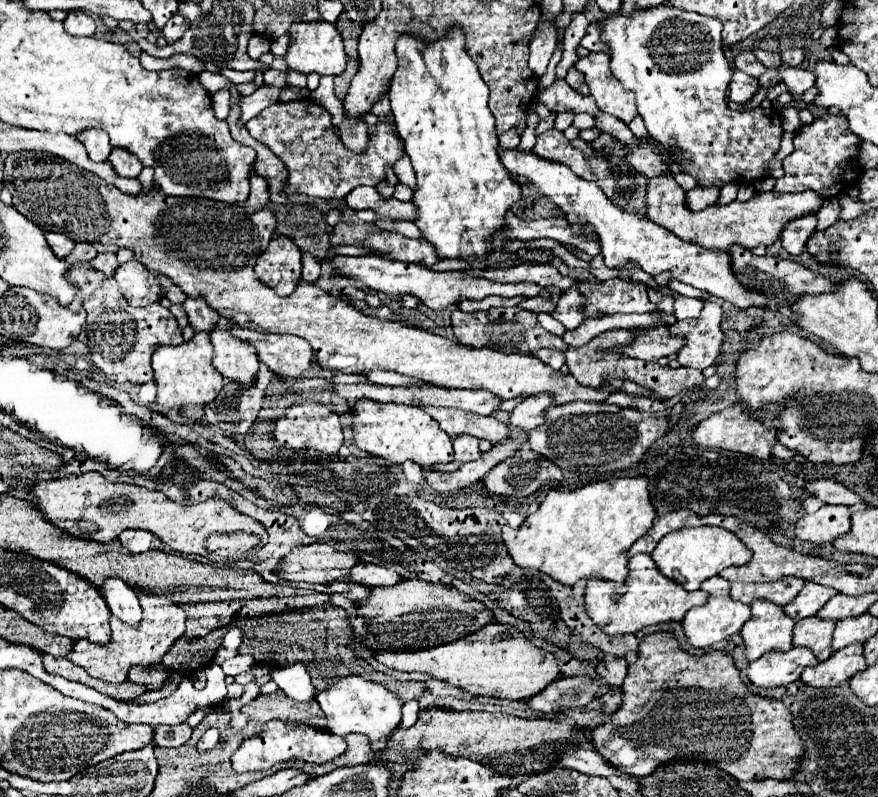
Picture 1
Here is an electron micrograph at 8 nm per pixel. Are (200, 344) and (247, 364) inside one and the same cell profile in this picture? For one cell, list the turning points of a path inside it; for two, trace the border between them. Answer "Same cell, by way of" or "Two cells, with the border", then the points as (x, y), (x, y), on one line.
Two cells, with the border (209, 333), (214, 347), (212, 364), (214, 365), (214, 368), (216, 368), (216, 370), (220, 372), (222, 376), (224, 376), (226, 381)

